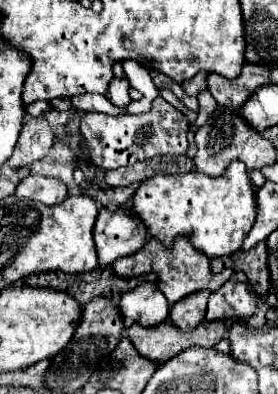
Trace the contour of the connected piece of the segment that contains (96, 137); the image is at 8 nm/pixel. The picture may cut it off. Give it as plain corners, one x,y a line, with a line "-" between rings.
161,96
153,100
151,110
147,114
107,116
99,112
87,112
81,120
81,134
85,138
87,150
91,152
91,162
105,170
129,166
153,156
185,154
189,146
187,130
189,130
187,116
175,106
171,106
167,100
163,100

